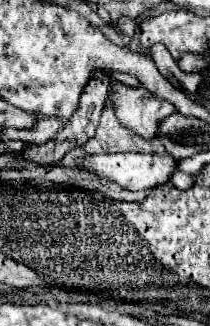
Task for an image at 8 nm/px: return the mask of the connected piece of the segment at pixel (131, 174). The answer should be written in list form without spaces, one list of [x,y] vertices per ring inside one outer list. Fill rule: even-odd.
[[[97,154],[81,160],[79,168],[109,176],[133,192],[167,184],[177,172],[177,160],[171,154]]]

